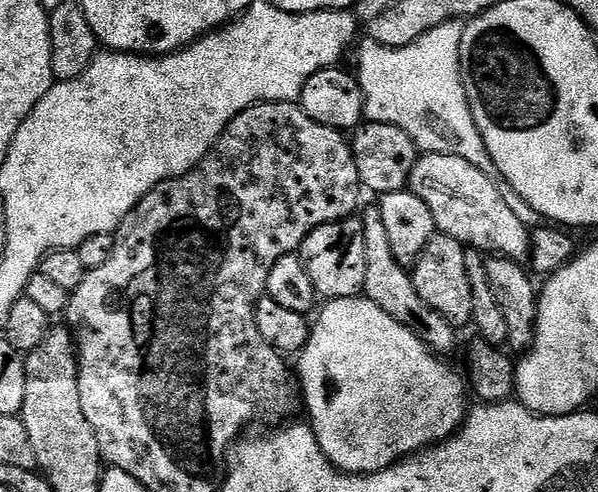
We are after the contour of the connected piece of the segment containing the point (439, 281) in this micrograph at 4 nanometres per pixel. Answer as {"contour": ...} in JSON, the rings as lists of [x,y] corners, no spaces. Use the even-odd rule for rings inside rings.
{"contour":[[[435,233],[412,268],[416,293],[420,293],[424,305],[436,309],[436,313],[440,313],[444,321],[448,321],[459,329],[469,328],[474,317],[472,281],[468,277],[468,268],[464,262],[466,250],[467,248],[460,241],[441,233]]]}

